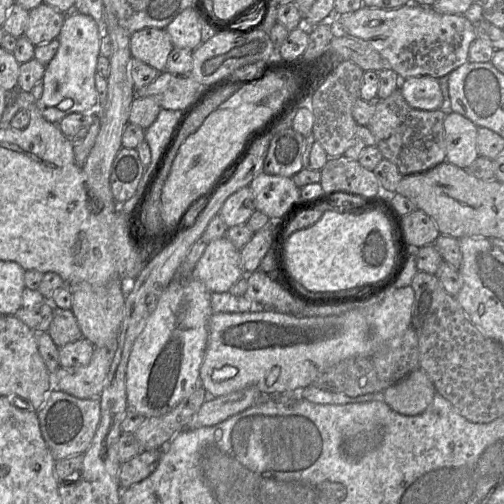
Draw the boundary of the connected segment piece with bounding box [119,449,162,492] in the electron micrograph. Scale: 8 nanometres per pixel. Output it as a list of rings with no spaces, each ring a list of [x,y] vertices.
[[[161,449],[143,450],[133,458],[121,463],[119,470],[121,492],[124,488],[129,488],[148,477],[156,469],[161,452]]]

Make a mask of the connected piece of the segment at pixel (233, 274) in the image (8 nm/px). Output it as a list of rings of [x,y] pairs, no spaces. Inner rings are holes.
[[[225,236],[210,242],[193,270],[193,277],[201,281],[211,293],[228,292],[243,277],[244,270],[238,250]]]

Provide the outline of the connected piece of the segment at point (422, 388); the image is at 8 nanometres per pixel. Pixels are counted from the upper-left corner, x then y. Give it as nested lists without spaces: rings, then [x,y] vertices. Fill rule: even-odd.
[[[419,368],[385,389],[381,394],[381,400],[399,414],[416,416],[428,408],[435,393],[433,382]]]

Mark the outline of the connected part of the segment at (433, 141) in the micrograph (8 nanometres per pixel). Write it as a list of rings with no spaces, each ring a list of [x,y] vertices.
[[[400,89],[395,90],[387,98],[376,98],[373,105],[374,114],[367,127],[374,134],[376,138],[376,146],[381,151],[383,157],[394,163],[403,176],[425,172],[446,161],[444,110],[428,111],[413,108],[406,102]]]

